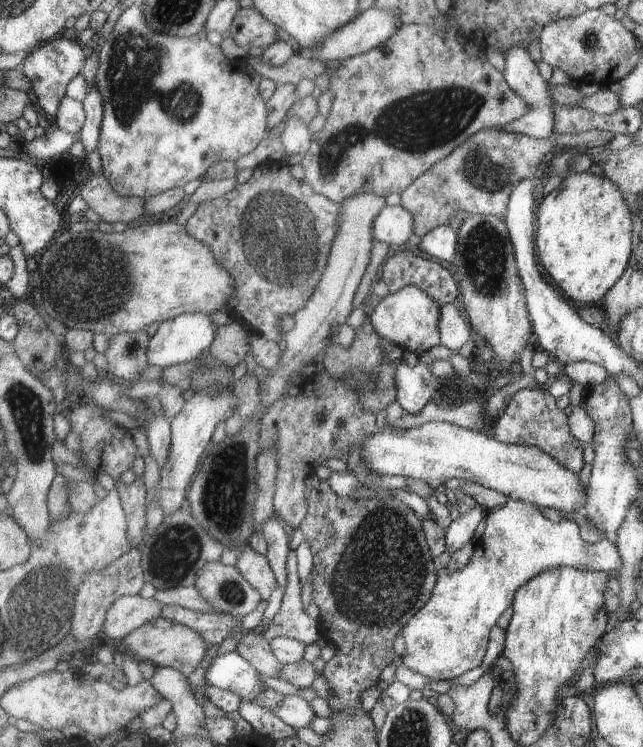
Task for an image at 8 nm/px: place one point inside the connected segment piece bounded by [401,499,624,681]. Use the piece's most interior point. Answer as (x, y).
(447, 637)

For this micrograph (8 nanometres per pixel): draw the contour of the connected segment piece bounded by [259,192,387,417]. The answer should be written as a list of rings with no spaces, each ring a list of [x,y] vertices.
[[[362,192],[352,194],[346,202],[342,202],[341,206],[341,221],[339,226],[339,234],[335,238],[335,242],[331,248],[331,256],[329,258],[327,268],[324,269],[322,280],[319,281],[318,288],[315,290],[315,294],[310,298],[304,308],[294,315],[294,327],[288,333],[284,334],[286,340],[286,350],[281,352],[278,362],[278,368],[271,370],[270,376],[265,379],[261,378],[261,386],[263,391],[262,396],[262,408],[260,417],[263,410],[266,410],[270,404],[279,401],[285,393],[286,386],[288,386],[288,380],[292,374],[298,374],[301,372],[304,366],[311,364],[312,360],[322,352],[324,346],[330,345],[331,338],[334,336],[336,330],[348,320],[350,312],[352,312],[352,302],[354,302],[354,296],[356,296],[356,290],[358,290],[358,284],[366,272],[366,266],[368,266],[368,260],[370,260],[370,252],[372,252],[372,229],[374,228],[375,218],[379,216],[384,208],[387,206],[386,197],[382,198],[380,195],[375,194],[362,194]]]

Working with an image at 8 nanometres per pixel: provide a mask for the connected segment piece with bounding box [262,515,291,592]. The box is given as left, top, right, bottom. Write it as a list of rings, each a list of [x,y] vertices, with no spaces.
[[[272,515],[264,524],[262,524],[262,533],[267,542],[267,554],[272,572],[274,573],[277,587],[283,592],[288,584],[287,574],[287,556],[290,552],[289,534],[284,531],[281,520]]]

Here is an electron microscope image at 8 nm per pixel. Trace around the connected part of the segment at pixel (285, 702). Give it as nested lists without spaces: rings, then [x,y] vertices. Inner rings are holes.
[[[282,695],[282,700],[272,712],[296,730],[298,728],[310,728],[310,724],[316,714],[312,706],[306,700],[299,696]]]

